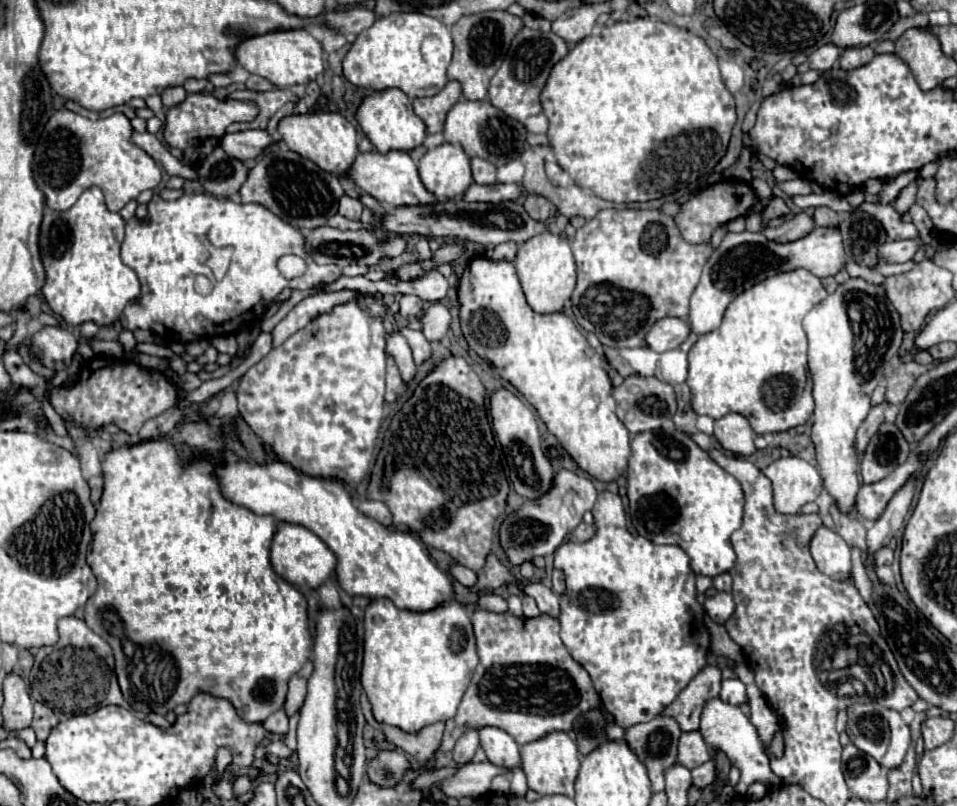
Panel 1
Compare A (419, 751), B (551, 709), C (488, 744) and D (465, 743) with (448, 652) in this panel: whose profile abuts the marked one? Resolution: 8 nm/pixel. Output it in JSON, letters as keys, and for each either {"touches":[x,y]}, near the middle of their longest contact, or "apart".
{"A":{"touches":[395,725]},"B":{"touches":[474,668]},"C":"apart","D":"apart"}

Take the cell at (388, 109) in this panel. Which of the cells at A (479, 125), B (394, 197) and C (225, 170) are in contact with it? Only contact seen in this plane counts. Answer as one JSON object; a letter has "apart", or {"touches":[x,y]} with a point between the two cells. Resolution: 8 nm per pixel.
{"A":"apart","B":{"touches":[391,149]},"C":"apart"}

